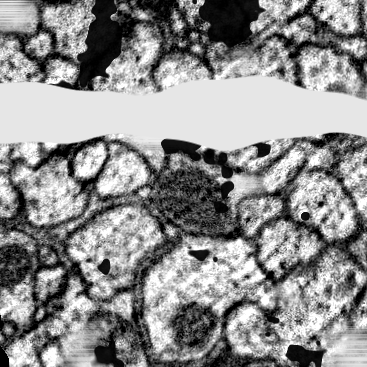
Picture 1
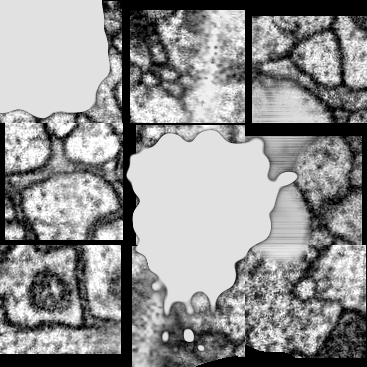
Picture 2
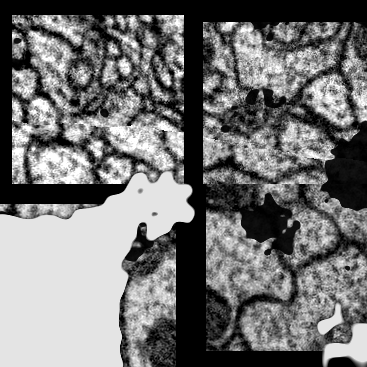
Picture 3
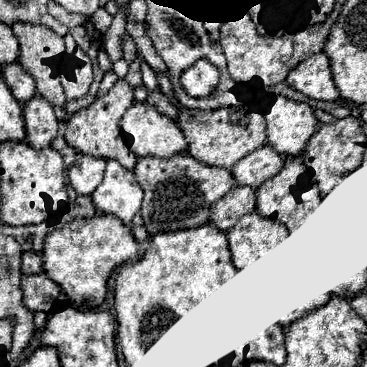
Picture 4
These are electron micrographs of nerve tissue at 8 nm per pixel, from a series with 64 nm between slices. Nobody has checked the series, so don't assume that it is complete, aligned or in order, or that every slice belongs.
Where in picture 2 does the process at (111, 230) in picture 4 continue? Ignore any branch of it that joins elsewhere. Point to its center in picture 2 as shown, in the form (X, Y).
(62, 210)

